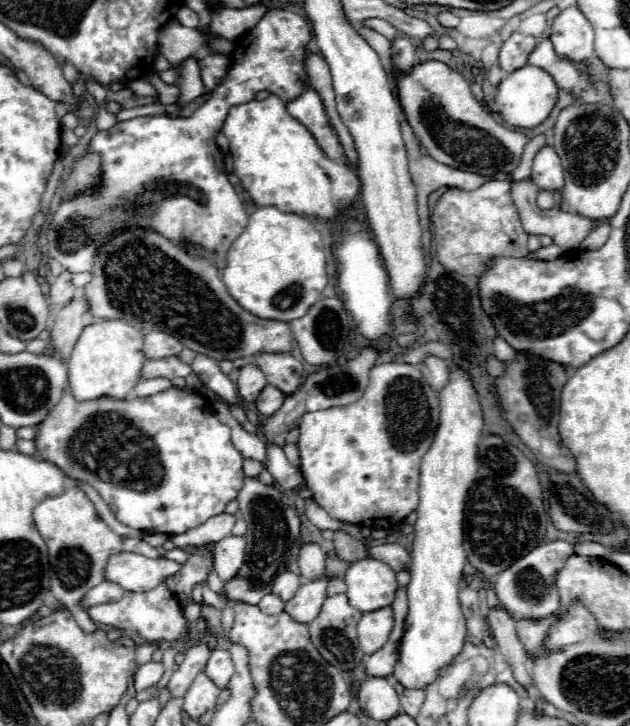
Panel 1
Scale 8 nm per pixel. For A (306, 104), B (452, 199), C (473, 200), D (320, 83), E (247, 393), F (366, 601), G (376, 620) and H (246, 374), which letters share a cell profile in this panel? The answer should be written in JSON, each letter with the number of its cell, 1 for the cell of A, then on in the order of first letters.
{"A":1,"B":2,"C":2,"D":3,"E":4,"F":5,"G":6,"H":4}

